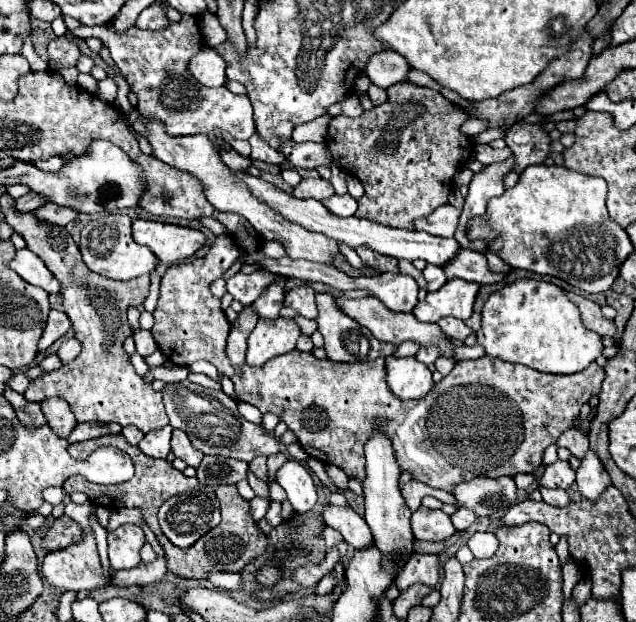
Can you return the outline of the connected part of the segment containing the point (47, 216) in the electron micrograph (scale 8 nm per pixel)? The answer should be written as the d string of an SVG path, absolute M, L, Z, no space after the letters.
M47 203L43 207L39 207L37 211L33 211L41 221L53 223L53 225L67 225L71 221L77 219L77 211L69 209L69 207L61 207L55 203Z

